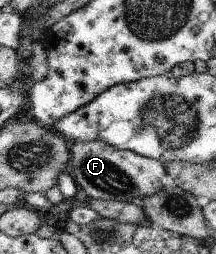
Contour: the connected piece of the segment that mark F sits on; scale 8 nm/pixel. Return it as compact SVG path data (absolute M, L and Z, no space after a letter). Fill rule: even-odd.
M90 140L72 144L67 171L77 188L83 190L88 198L140 205L142 196L150 196L162 188L160 178L165 174L163 166L157 159L140 156L126 149L112 148L102 140Z

